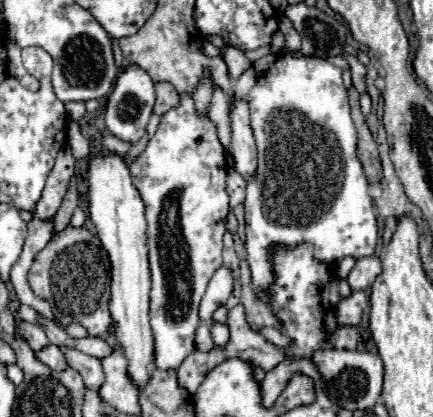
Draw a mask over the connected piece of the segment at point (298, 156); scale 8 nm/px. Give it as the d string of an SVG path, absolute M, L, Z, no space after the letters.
M278 57L276 63L258 77L256 85L252 87L252 91L248 93L248 105L250 105L250 117L252 117L252 131L254 131L254 139L256 139L256 147L258 147L258 169L254 173L252 179L248 179L246 183L246 199L244 199L244 217L246 217L246 261L250 265L252 271L252 283L256 289L256 295L260 299L266 299L266 287L272 283L272 265L268 263L268 245L272 243L284 243L286 247L294 247L296 243L314 243L314 255L320 261L326 263L336 263L342 257L366 257L372 255L376 249L376 239L378 239L378 227L376 227L376 213L374 213L374 205L372 199L368 195L368 181L366 175L362 171L362 163L356 157L356 129L354 123L350 119L350 105L348 105L348 95L346 95L346 87L342 83L342 69L338 69L336 65L324 61L324 59L316 59L316 57Z

